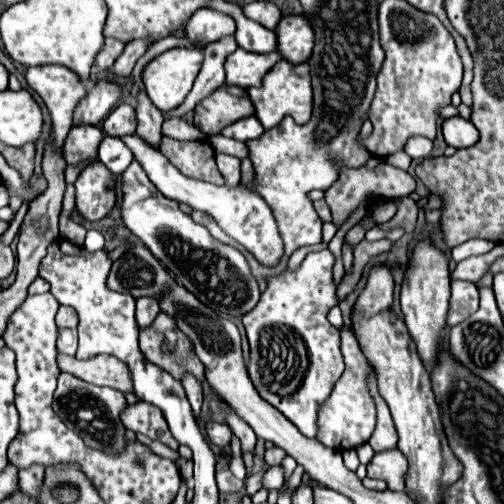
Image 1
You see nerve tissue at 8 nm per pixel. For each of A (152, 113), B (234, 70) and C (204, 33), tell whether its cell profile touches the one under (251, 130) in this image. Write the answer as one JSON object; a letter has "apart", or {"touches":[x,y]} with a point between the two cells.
{"A":"apart","B":"apart","C":"apart"}

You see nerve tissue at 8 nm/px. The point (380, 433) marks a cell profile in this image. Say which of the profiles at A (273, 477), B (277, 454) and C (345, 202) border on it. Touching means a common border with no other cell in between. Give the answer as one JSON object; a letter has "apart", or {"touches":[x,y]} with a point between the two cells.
{"A":"apart","B":"apart","C":"apart"}

